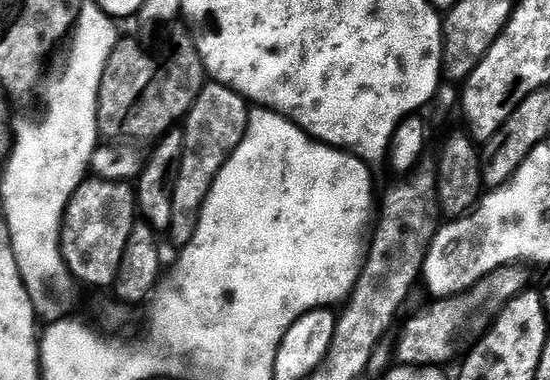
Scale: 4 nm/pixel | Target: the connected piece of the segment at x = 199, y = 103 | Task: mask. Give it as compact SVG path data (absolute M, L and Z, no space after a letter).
M220 83L204 84L193 107L185 118L185 147L179 160L179 175L171 190L171 228L169 236L179 247L189 244L195 234L195 223L203 209L205 199L234 149L243 142L251 109L247 98L236 89Z

